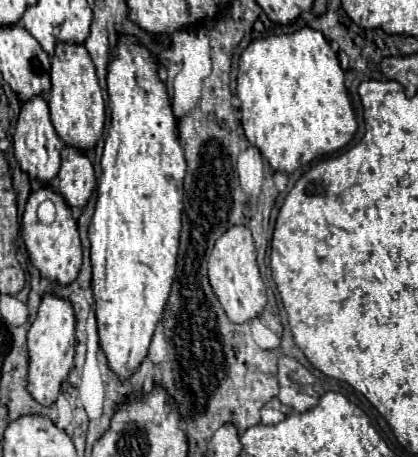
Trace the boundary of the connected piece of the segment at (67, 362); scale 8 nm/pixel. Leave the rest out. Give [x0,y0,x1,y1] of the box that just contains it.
[28,294,76,406]

